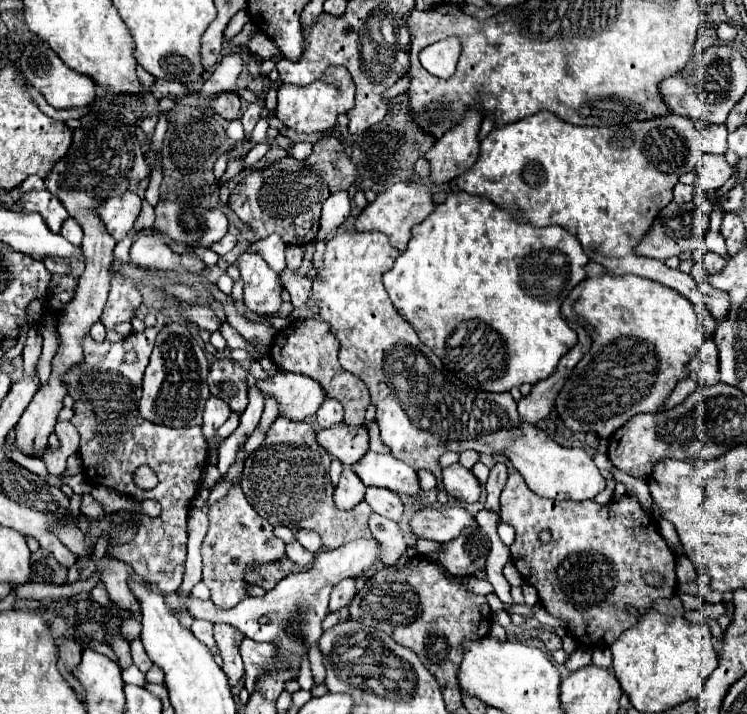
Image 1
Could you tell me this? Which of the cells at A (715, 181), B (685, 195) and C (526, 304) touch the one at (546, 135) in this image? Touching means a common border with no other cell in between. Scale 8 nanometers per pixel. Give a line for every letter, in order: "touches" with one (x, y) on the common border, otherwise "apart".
A: touches (700, 160)
B: touches (672, 190)
C: touches (527, 220)

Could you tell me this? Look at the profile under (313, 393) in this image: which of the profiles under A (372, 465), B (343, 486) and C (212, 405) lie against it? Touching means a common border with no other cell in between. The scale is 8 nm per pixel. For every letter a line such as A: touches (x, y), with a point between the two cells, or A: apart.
A: apart
B: apart
C: apart

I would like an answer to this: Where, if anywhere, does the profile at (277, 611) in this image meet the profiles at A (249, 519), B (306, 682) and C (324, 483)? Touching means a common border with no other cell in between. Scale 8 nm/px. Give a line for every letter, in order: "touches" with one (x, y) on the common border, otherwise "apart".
A: touches (227, 609)
B: touches (311, 669)
C: touches (350, 541)

